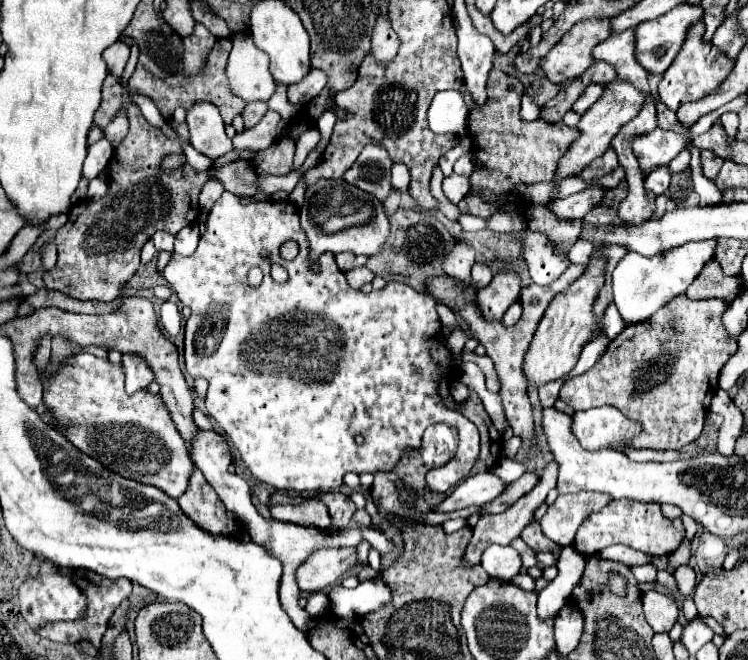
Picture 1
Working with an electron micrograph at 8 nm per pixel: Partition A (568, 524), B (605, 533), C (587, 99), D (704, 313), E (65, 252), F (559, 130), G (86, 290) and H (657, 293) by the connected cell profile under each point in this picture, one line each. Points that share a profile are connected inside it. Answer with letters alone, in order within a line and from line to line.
A
B
C
D
E G
F
H

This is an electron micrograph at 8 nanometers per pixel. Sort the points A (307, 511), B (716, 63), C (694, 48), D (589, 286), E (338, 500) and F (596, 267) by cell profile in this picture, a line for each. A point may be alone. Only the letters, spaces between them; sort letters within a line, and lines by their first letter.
A
B C
D F
E

